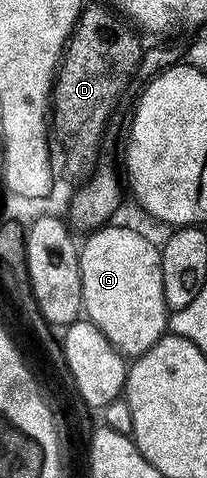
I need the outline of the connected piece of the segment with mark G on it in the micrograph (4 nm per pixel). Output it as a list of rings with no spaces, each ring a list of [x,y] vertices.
[[[106,224],[88,235],[80,247],[83,314],[107,336],[122,356],[147,352],[165,333],[170,309],[163,296],[163,272],[158,243],[129,226]]]

